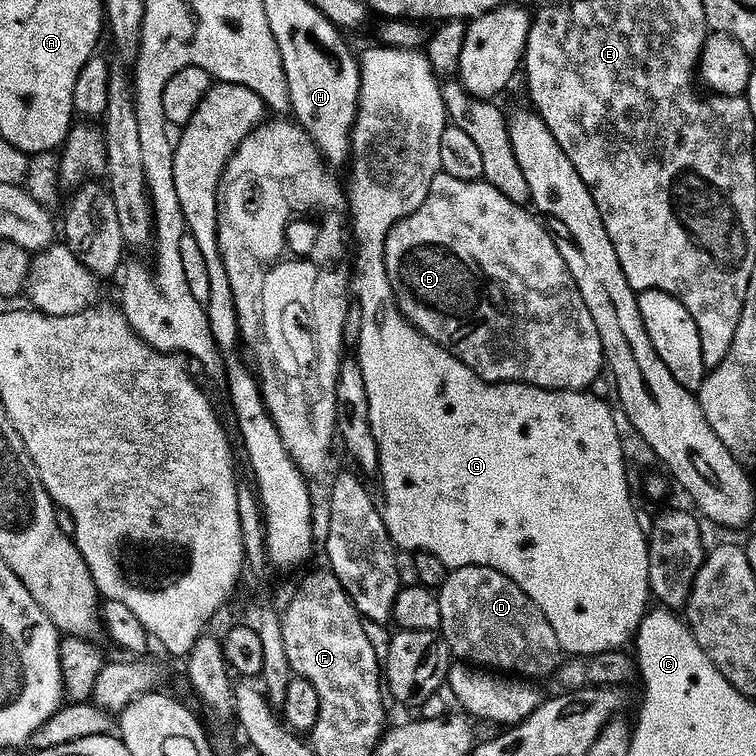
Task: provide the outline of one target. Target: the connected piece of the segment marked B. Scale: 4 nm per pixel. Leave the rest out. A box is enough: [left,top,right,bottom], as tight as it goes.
[384,171,605,390]

